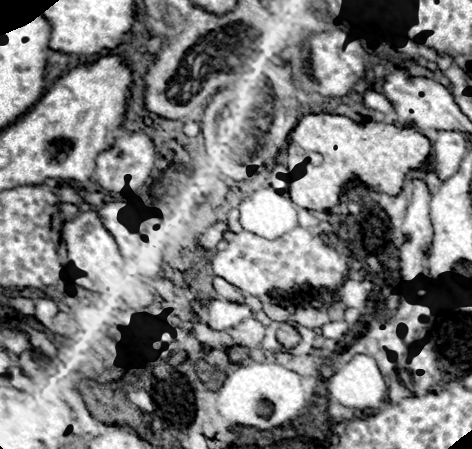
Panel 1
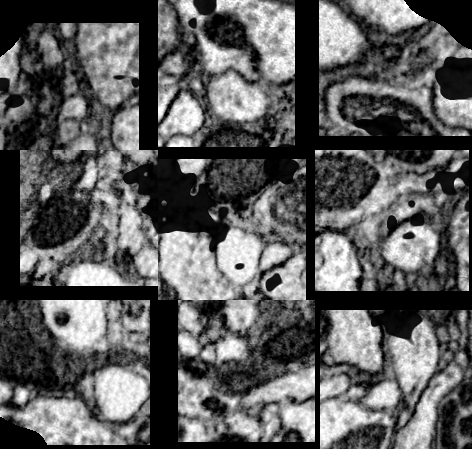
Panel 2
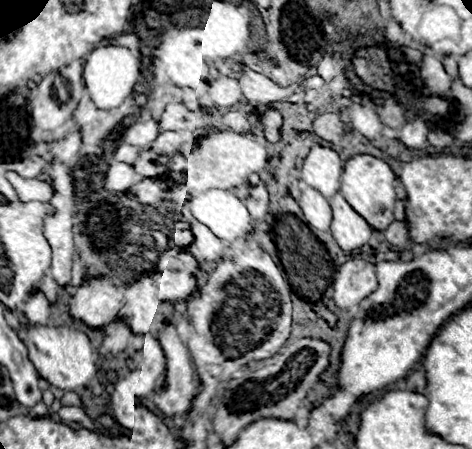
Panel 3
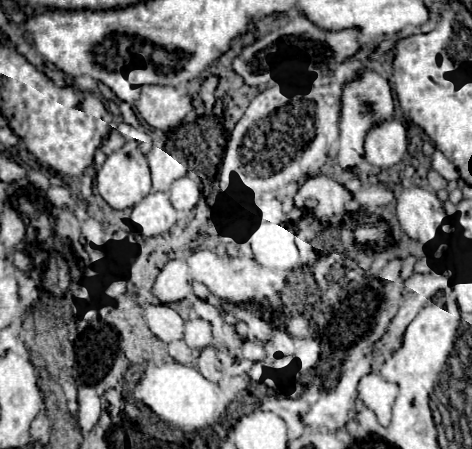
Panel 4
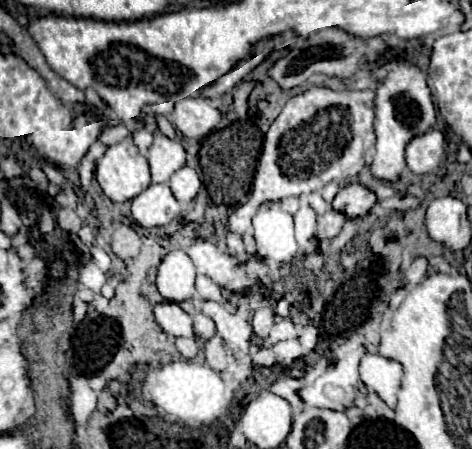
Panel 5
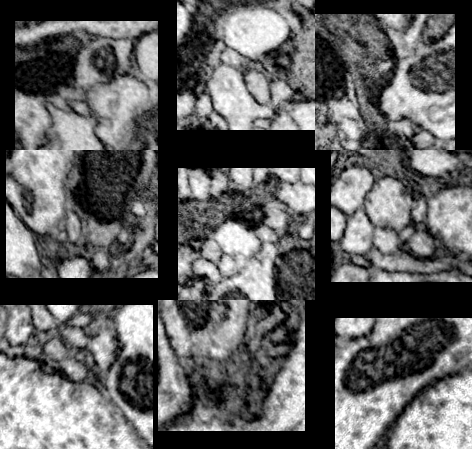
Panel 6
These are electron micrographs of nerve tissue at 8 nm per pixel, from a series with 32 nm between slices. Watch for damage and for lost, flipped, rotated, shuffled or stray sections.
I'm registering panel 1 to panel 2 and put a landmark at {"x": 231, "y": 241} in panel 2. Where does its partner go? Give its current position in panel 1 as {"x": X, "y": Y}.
{"x": 252, "y": 215}

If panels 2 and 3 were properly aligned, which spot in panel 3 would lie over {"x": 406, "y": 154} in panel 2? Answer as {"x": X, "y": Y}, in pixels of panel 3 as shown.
{"x": 235, "y": 391}

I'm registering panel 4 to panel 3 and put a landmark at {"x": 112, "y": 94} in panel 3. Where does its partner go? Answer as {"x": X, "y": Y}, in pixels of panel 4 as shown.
{"x": 269, "y": 423}

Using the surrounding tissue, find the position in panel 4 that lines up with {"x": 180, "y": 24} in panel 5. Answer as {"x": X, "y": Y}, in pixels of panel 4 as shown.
{"x": 180, "y": 5}

